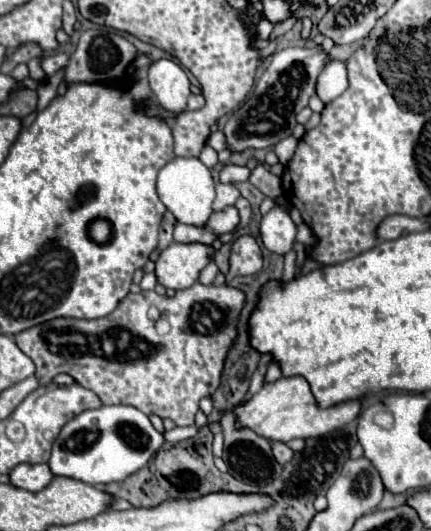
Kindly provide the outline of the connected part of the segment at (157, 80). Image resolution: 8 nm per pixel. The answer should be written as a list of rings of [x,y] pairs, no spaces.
[[[169,58],[153,60],[147,70],[147,80],[153,96],[157,96],[157,102],[165,110],[179,114],[187,108],[191,84],[185,70],[177,62]]]

